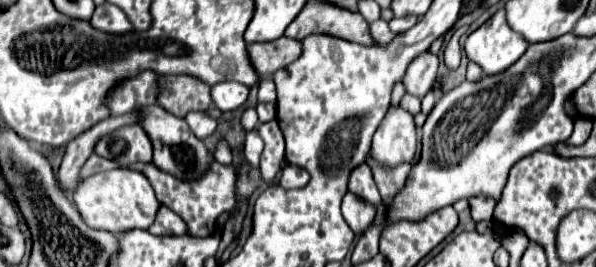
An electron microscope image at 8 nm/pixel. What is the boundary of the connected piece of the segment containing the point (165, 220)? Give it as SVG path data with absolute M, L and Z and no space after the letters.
M162 206L156 216L156 222L148 232L156 236L184 236L188 234L188 228L186 228L186 222L176 212Z

